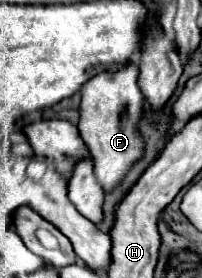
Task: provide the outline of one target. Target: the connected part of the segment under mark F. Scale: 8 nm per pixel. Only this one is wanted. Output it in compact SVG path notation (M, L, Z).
M128 63L118 73L98 73L82 87L78 129L92 151L96 179L104 193L112 193L132 171L132 167L144 157L146 141L138 129L144 97L136 85L136 77L138 67Z

